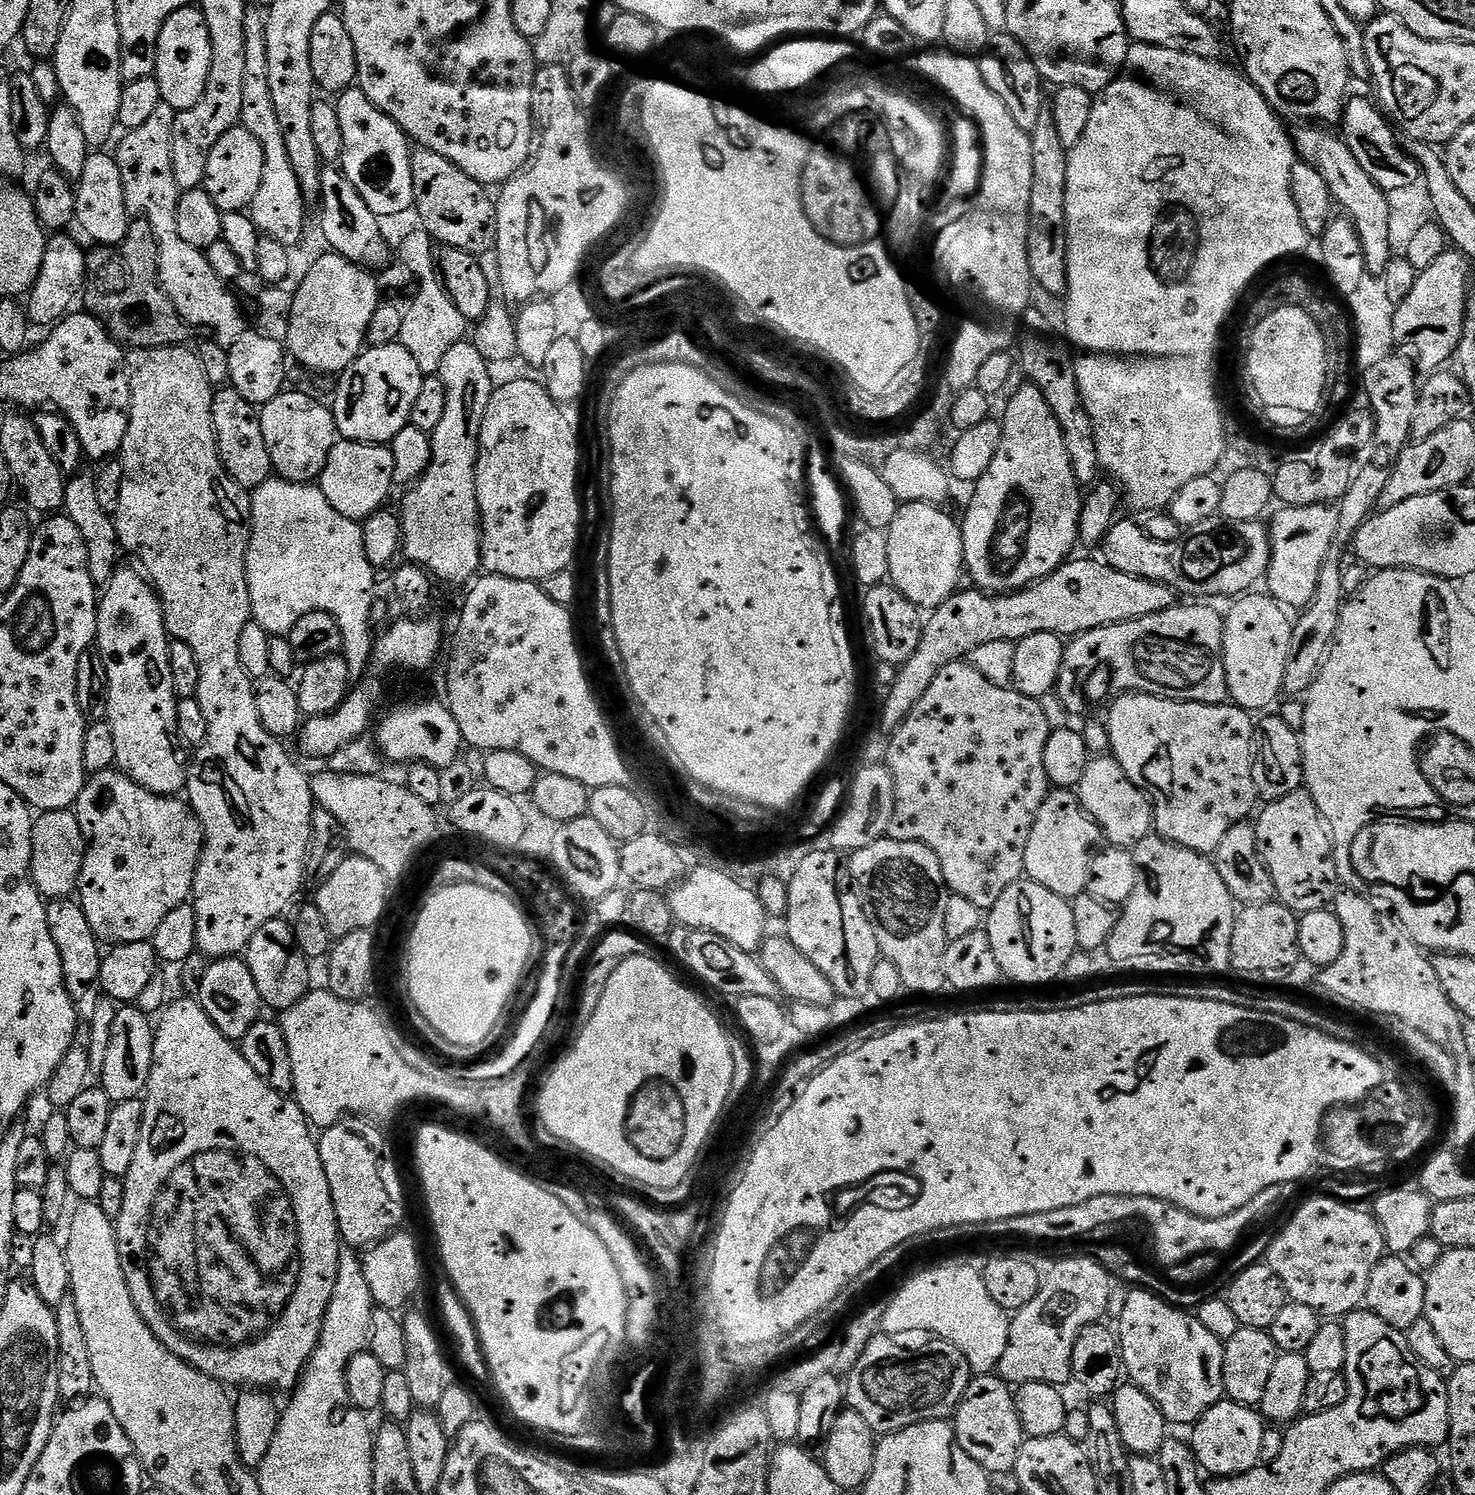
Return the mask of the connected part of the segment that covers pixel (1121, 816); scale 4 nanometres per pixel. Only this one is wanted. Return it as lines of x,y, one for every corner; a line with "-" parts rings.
1111,754
1089,759
1086,774
1082,774
1078,795
1080,805
1100,825
1103,839
1111,847
1131,850
1153,831
1151,795
1126,778
1126,770
1122,770
1116,757

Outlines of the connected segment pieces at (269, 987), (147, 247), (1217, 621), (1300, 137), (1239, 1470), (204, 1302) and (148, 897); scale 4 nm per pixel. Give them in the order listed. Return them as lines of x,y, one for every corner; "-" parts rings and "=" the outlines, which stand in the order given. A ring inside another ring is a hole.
287,919
271,920
250,938
246,949
246,961
254,983
258,988
258,994
265,1005
268,1004
277,1010
283,1010
294,1006
310,990
308,984
309,961
296,944
292,933
291,923
=
133,219
122,242
93,249
87,253
88,275
82,293
82,304
84,300
83,307
88,315
96,317
119,344
132,350
187,345
189,325
184,323
172,299
160,287
158,242
150,222
=
1184,602
1179,606
1173,606
1162,610
1158,614
1150,614
1146,618
1138,618
1130,622
1122,622
1121,624
1111,624
1110,626
1102,626
1095,628
1089,632
1081,632
1075,637
1064,649
1064,662
1060,671
1060,683
1058,685
1059,699
1068,702
1071,701
1072,691
1075,690
1076,684
1084,691
1084,696
1094,703
1100,704
1111,701
1113,698
1123,696
1130,692
1144,692
1147,696
1161,696
1167,700
1185,700
1186,702
1198,702
1199,704
1223,704
1229,699
1228,683
1226,682
1226,666
1224,665
1224,616
1216,613
1214,609
1207,608
1204,602
=
1300,122
1291,129
1292,145
1296,147
1297,157
1303,163
1314,166
1318,174
1326,181
1333,201
1345,208
1347,217
1356,227
1362,242
1364,261
1368,272
1373,276
1383,277
1384,271
1394,255
1390,246
1390,202
1388,193
1362,170
1358,158
1354,158
1354,150
1345,142
1343,135
1331,127
1319,122
=
1221,1398
1191,1429
1190,1443
1197,1465
1209,1477
1237,1476
1261,1463
1262,1434
1266,1421
1255,1407
=
181,999
182,1000
174,1001
173,1004
171,1001
171,1003
159,1013
158,1019
160,1019
160,1021
157,1019
154,1024
154,1062
152,1063
152,1069
150,1070
147,1089
142,1097
144,1101
142,1134
138,1134
138,1150
134,1150
134,1162
130,1162
130,1170
124,1177
122,1177
124,1182
122,1210
118,1214
116,1221
114,1221
116,1225
116,1245
118,1246
120,1261
122,1262
122,1274
126,1276
126,1286
130,1290
130,1298
134,1298
134,1306
138,1310
138,1314
142,1314
142,1322
146,1322
146,1326
150,1326
154,1338
158,1338
158,1342
162,1342
162,1346
166,1346
166,1350
170,1350
170,1354
182,1358
182,1362
194,1366
194,1370
202,1370
202,1374
214,1378
219,1384
225,1386
231,1386
231,1384
246,1384
242,1386
247,1386
252,1390
273,1390
272,1388
277,1388
278,1391
288,1394
295,1389
297,1384
299,1384
300,1377
304,1374
304,1368
318,1346
320,1335
322,1334
322,1326
324,1325
324,1319
326,1318
326,1310
330,1306
330,1298
334,1296
334,1290
336,1289
336,1283
338,1282
338,1262
340,1261
342,1241
340,1238
338,1218
334,1214
334,1198
330,1194
330,1182
326,1182
326,1170
322,1170
320,1145
307,1118
302,1114
300,1107
296,1105
295,1099
289,1098
285,1093
274,1090
266,1082
262,1082
262,1078
258,1078
258,1074
254,1074
250,1062
246,1062
246,1058
241,1054
239,1047
237,1047
233,1041
225,1037
223,1032
219,1030
218,1026
211,1021
211,1018
206,1014
206,1010
201,1006
199,999
-
218,1146
227,1146
227,1148
230,1148
228,1152
222,1152
218,1160
210,1160
210,1154
204,1152
204,1150
200,1150
200,1148
216,1148
-
234,1148
248,1148
250,1154
236,1152
-
252,1152
256,1152
256,1156
268,1160
268,1164
272,1164
272,1168
264,1168
264,1166
260,1166
260,1168
252,1168
252,1166
254,1166
-
274,1320
276,1320
276,1325
270,1329
270,1324
=
119,770
91,773
85,779
82,794
76,799
74,811
78,818
78,826
82,826
82,834
84,835
84,843
86,845
82,870
80,871
78,899
87,920
90,921
90,930
94,930
94,934
101,942
107,942
112,946
129,944
130,942
142,942
143,940
151,941
154,930
158,930
162,918
166,918
166,914
170,914
170,910
174,910
174,906
185,903
192,895
194,874
200,861
200,852
204,849
204,831
200,828
200,822
196,819
196,813
192,811
191,807
183,799
176,796
159,796
154,794
150,790
138,786
138,782
134,782

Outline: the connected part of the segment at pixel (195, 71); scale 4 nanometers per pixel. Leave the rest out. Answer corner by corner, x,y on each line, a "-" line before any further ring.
199,7
183,8
170,14
170,18
166,18
166,26
162,26
162,34
158,34
156,47
155,77
161,101
176,113
190,110
190,106
202,98
202,90
206,90
211,61
210,30
206,30
206,18
200,13

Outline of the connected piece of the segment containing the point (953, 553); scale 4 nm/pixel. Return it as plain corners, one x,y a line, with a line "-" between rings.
901,503
894,522
886,529
890,546
890,583
921,610
937,608
950,599
961,587
960,575
963,577
966,572
964,533
957,517
955,520
944,511
948,510
934,504

